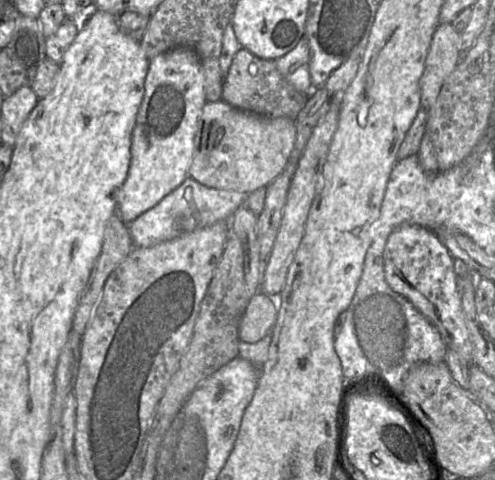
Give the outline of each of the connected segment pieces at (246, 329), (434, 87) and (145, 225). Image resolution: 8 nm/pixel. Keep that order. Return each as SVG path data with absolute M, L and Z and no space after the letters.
M261 291L251 296L239 323L241 342L256 343L270 333L277 318L277 297Z
M439 23L433 34L419 81L420 108L429 112L433 107L444 82L458 65L459 51L460 34L450 23Z
M189 176L156 206L126 224L135 247L151 247L217 222L230 221L233 213L246 204L247 198L248 193L207 187Z

